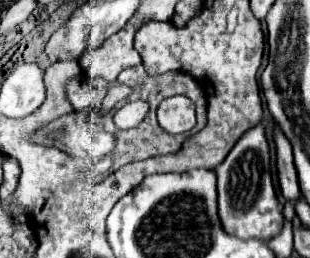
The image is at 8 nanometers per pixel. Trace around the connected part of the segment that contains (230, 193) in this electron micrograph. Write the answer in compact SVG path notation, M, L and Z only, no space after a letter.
M264 126L250 128L214 170L218 176L218 214L222 228L238 238L272 238L282 230L284 216L270 176L270 148Z

